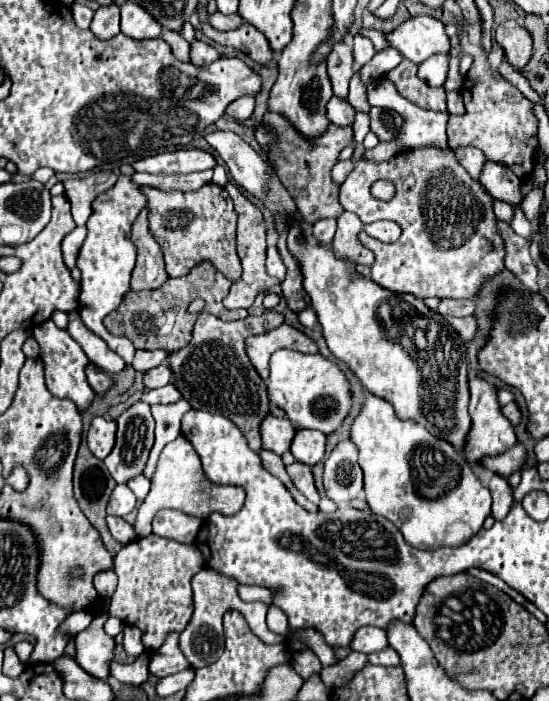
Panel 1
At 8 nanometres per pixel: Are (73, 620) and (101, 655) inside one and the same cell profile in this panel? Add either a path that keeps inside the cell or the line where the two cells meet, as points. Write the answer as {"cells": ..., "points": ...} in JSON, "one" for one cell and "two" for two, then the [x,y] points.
{"cells":"two","points":[[74,639],[76,635],[80,633],[80,631],[86,630],[95,620],[96,617]]}

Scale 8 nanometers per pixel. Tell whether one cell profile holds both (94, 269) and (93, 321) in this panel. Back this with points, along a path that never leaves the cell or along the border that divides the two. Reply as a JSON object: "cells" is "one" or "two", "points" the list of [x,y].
{"cells":"one","points":[[95,295]]}

